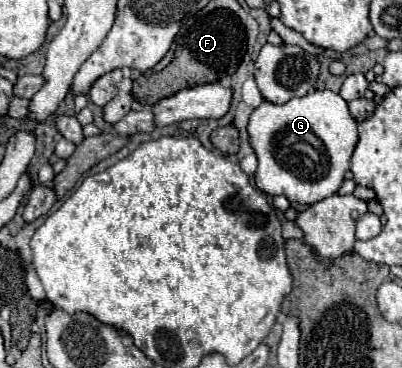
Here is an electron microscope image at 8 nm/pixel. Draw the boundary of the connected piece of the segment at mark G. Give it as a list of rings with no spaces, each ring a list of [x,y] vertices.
[[[323,89],[323,91],[311,91],[305,97],[293,97],[285,105],[275,105],[269,101],[263,101],[249,119],[249,137],[251,147],[257,153],[259,167],[255,173],[257,187],[267,195],[285,195],[291,203],[301,205],[313,205],[329,195],[333,195],[341,183],[343,175],[349,171],[349,159],[357,145],[357,123],[349,115],[347,103],[341,95]]]

